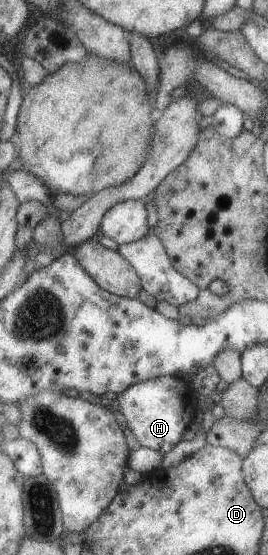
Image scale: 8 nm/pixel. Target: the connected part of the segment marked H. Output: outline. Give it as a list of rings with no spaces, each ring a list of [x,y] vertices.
[[[159,376],[148,379],[126,388],[117,394],[120,412],[126,420],[127,427],[142,447],[163,455],[180,442],[182,433],[192,423],[198,404],[196,392],[191,390],[190,383],[175,376]]]

